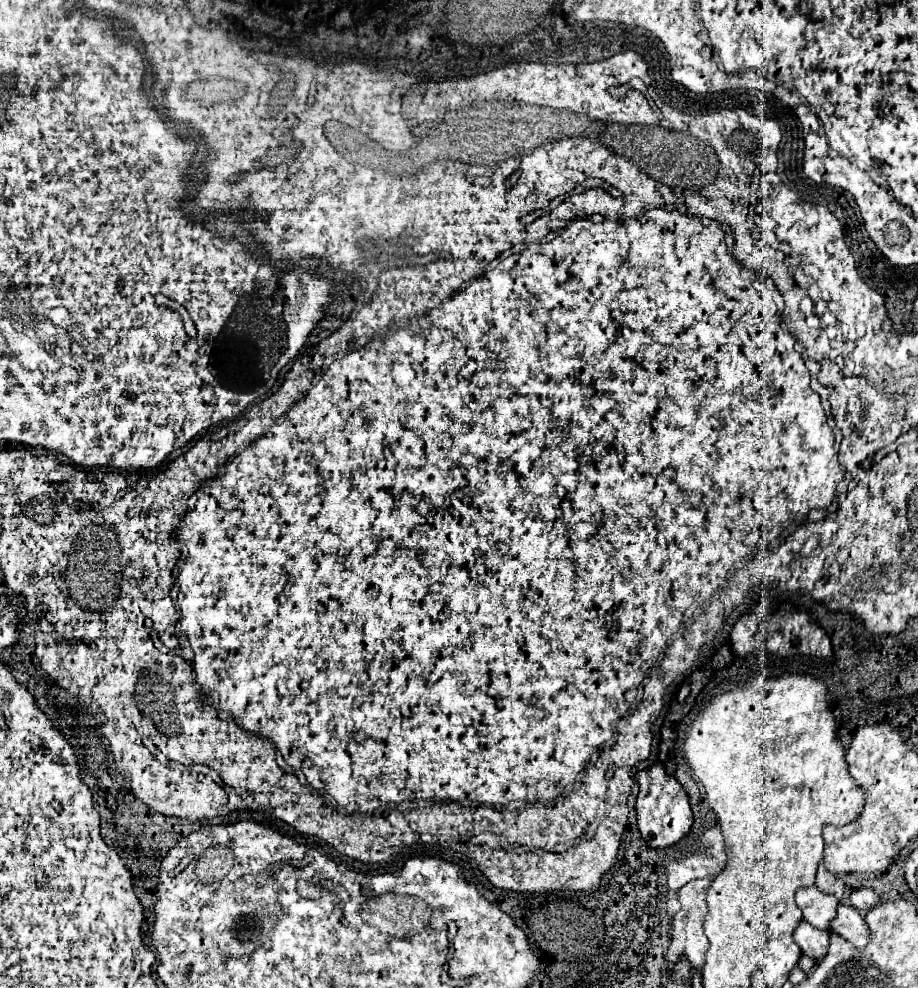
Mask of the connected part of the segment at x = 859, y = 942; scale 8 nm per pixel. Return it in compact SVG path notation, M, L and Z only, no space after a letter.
M850 904L838 906L836 918L830 922L830 930L844 936L846 940L852 940L852 944L856 944L858 948L864 948L864 944L868 944L870 940L870 932L862 914L856 912L856 908L852 908Z

